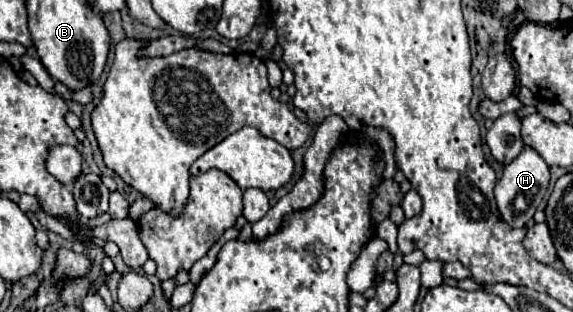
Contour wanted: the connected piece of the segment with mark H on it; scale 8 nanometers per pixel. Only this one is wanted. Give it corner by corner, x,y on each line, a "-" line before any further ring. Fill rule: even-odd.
525,146
523,152
505,166
503,176
499,178
499,182
495,186
497,206
499,206
505,222
509,222
511,226
523,226
525,222
529,222
533,218
537,206
541,204
541,200
547,192
547,186
549,186
549,166
531,146

